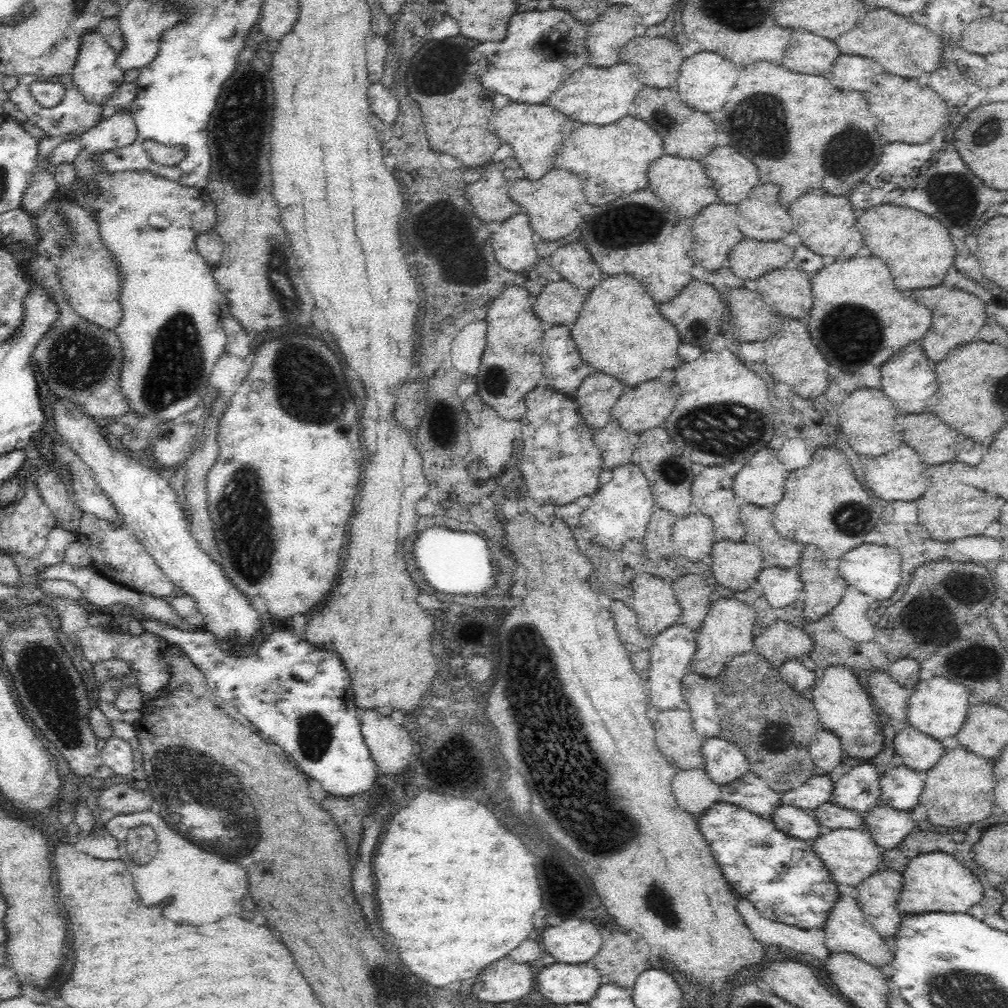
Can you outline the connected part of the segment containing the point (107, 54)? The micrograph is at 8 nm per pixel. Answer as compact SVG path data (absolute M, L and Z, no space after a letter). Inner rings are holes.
M86 29L86 32L82 32L76 62L70 75L74 86L80 91L86 102L100 105L108 94L112 94L118 86L124 83L124 72L122 72L122 69L118 69L116 61L114 61L116 54L117 52L108 45L105 38L96 30Z

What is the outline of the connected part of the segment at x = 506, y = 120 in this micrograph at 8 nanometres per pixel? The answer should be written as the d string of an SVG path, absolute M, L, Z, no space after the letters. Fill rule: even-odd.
M510 104L498 110L490 120L490 132L502 138L504 144L512 147L513 155L519 162L520 176L534 181L542 178L549 170L555 168L558 153L563 147L564 140L580 126L581 122L574 122L558 109L542 105Z

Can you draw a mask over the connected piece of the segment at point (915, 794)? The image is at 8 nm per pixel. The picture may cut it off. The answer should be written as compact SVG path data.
M903 763L892 765L881 775L883 805L909 812L920 804L924 785L923 775L910 770Z

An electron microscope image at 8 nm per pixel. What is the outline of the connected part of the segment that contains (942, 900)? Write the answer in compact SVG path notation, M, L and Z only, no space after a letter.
M929 852L915 856L903 872L904 890L896 907L902 914L968 913L983 899L984 888L973 871L945 852Z

